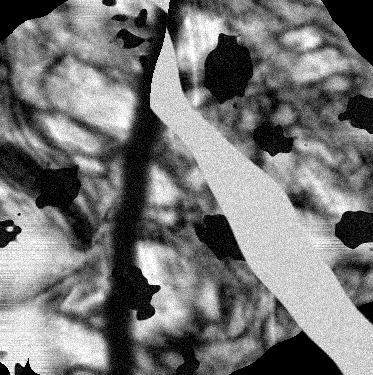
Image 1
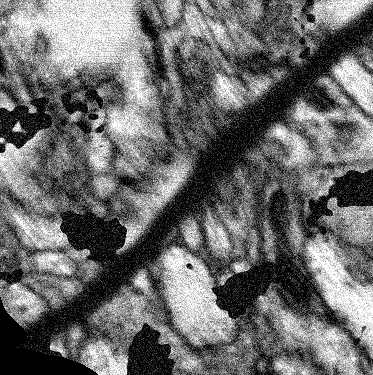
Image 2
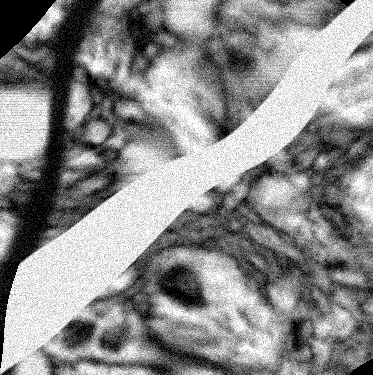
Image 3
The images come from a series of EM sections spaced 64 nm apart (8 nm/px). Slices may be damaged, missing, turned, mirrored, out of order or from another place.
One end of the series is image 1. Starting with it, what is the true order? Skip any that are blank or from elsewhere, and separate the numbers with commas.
1, 2, 3

